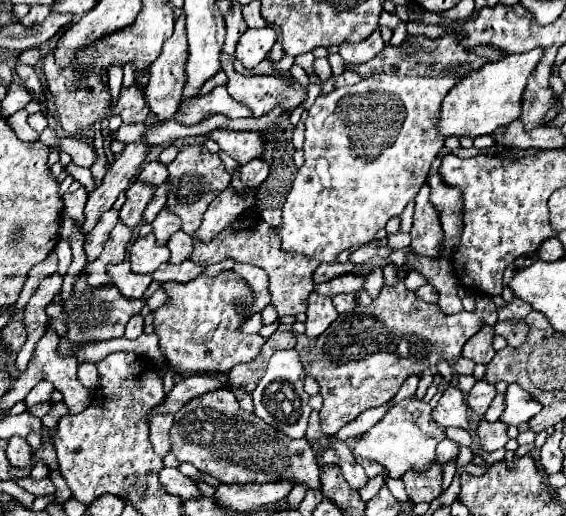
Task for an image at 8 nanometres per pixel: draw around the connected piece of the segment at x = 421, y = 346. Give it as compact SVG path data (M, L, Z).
M398 278L394 286L384 284L370 306L358 306L352 312L340 314L320 336L308 338L306 334L294 334L306 374L320 384L324 398L320 410L322 430L336 434L360 412L384 406L396 396L410 374L422 376L424 370L436 374L440 360L456 362L468 338L472 338L482 324L494 326L496 322L496 304L486 294L476 296L474 312L446 314L438 304L428 304L418 298L404 286L404 278Z

